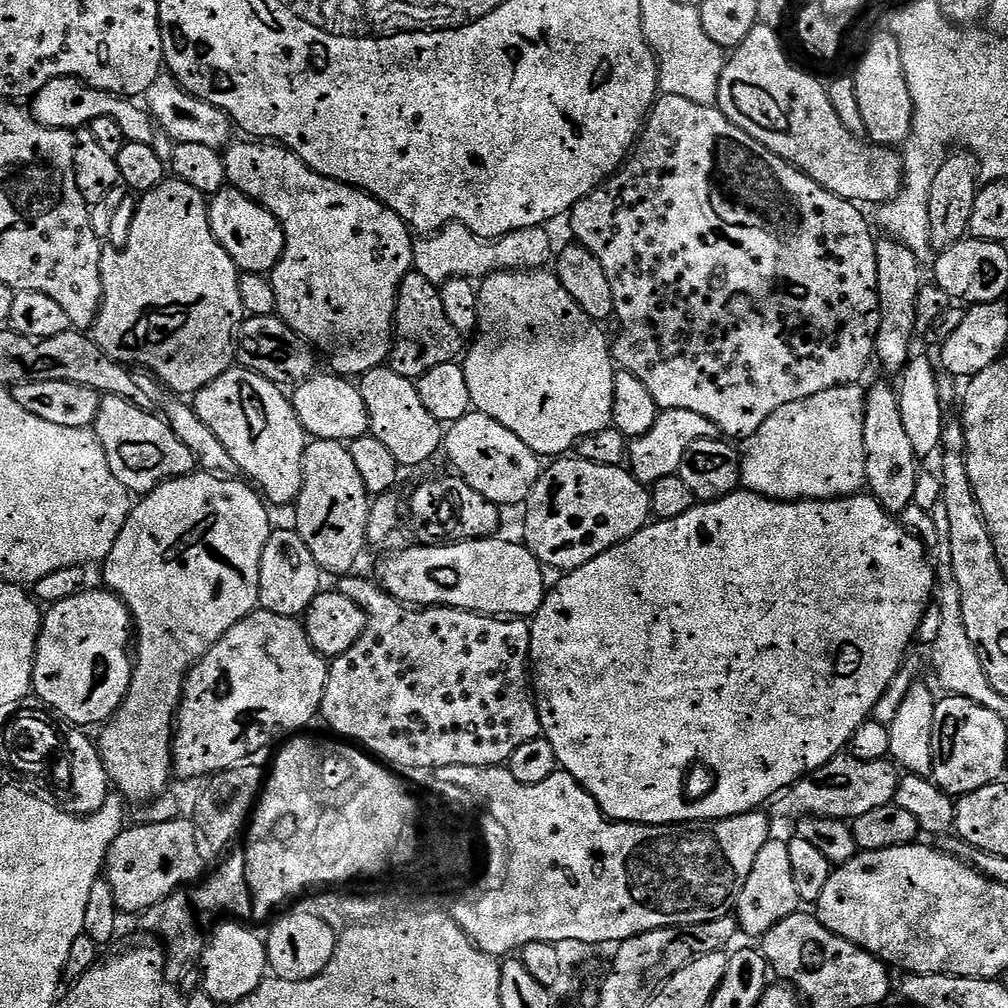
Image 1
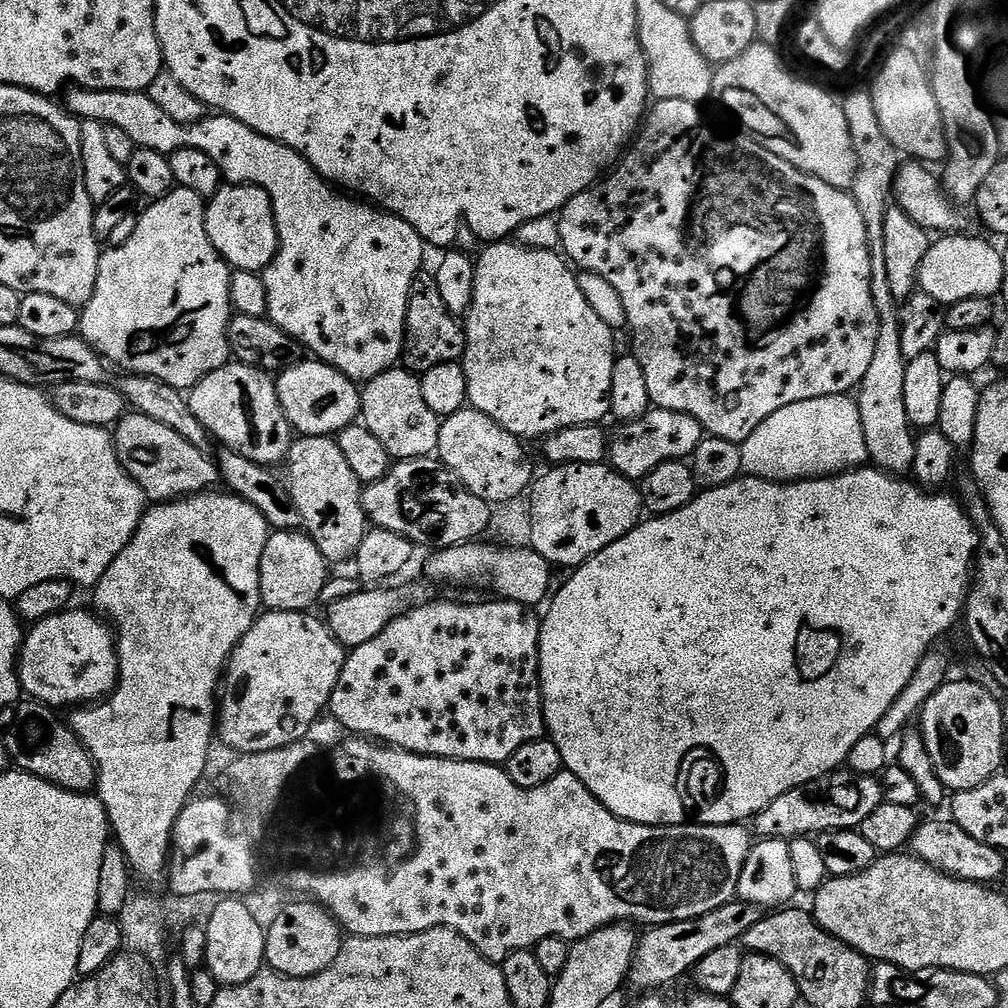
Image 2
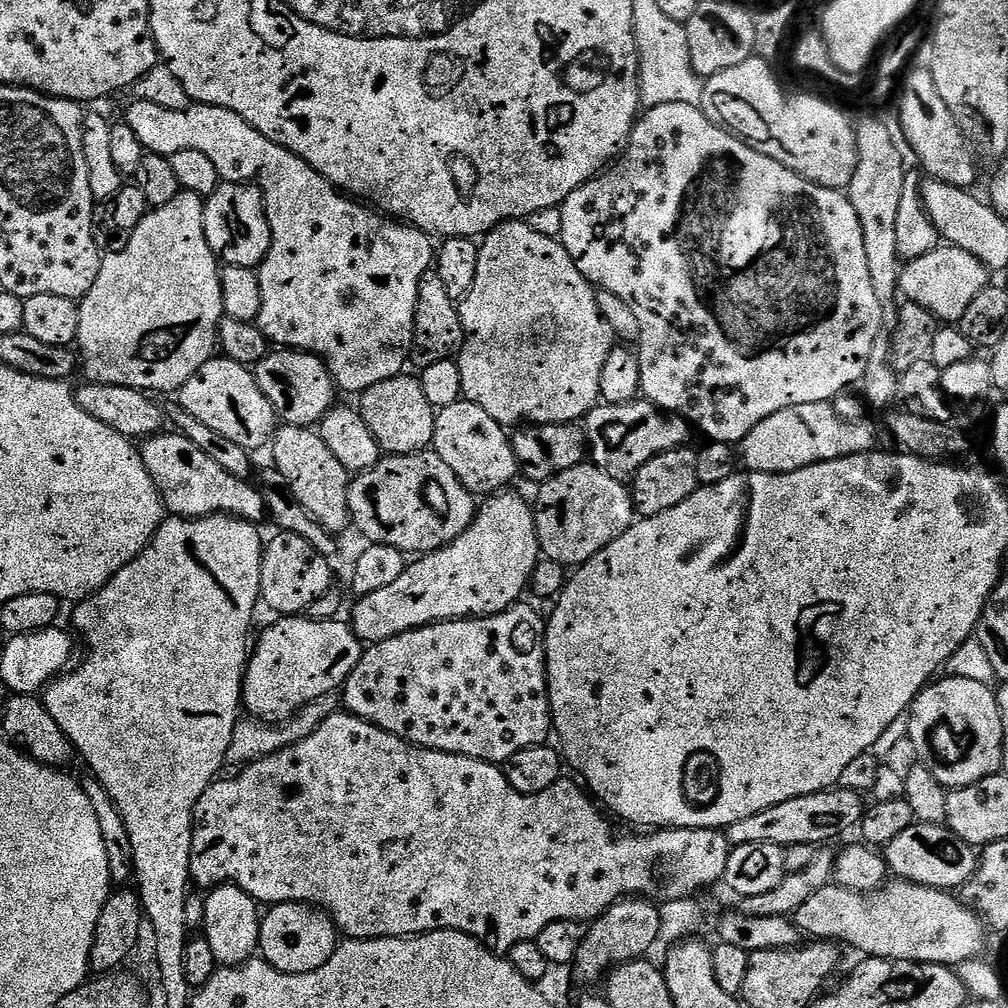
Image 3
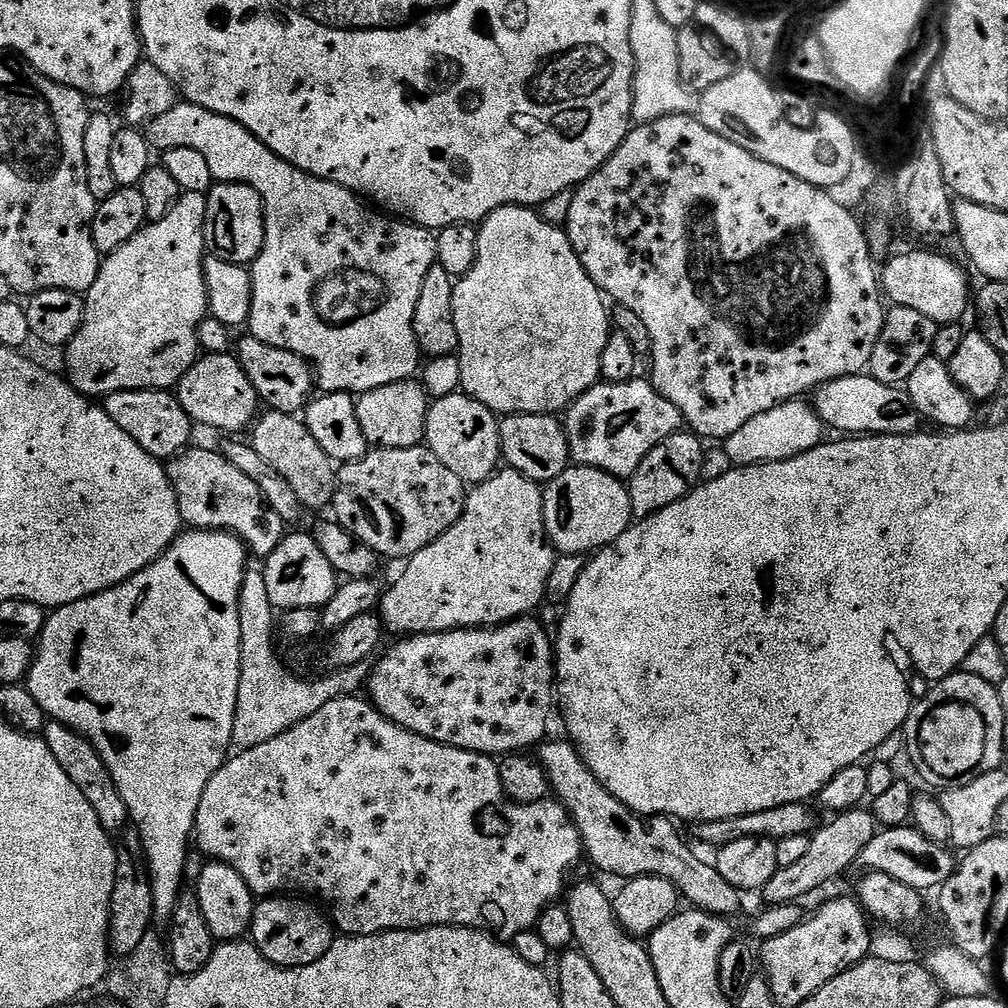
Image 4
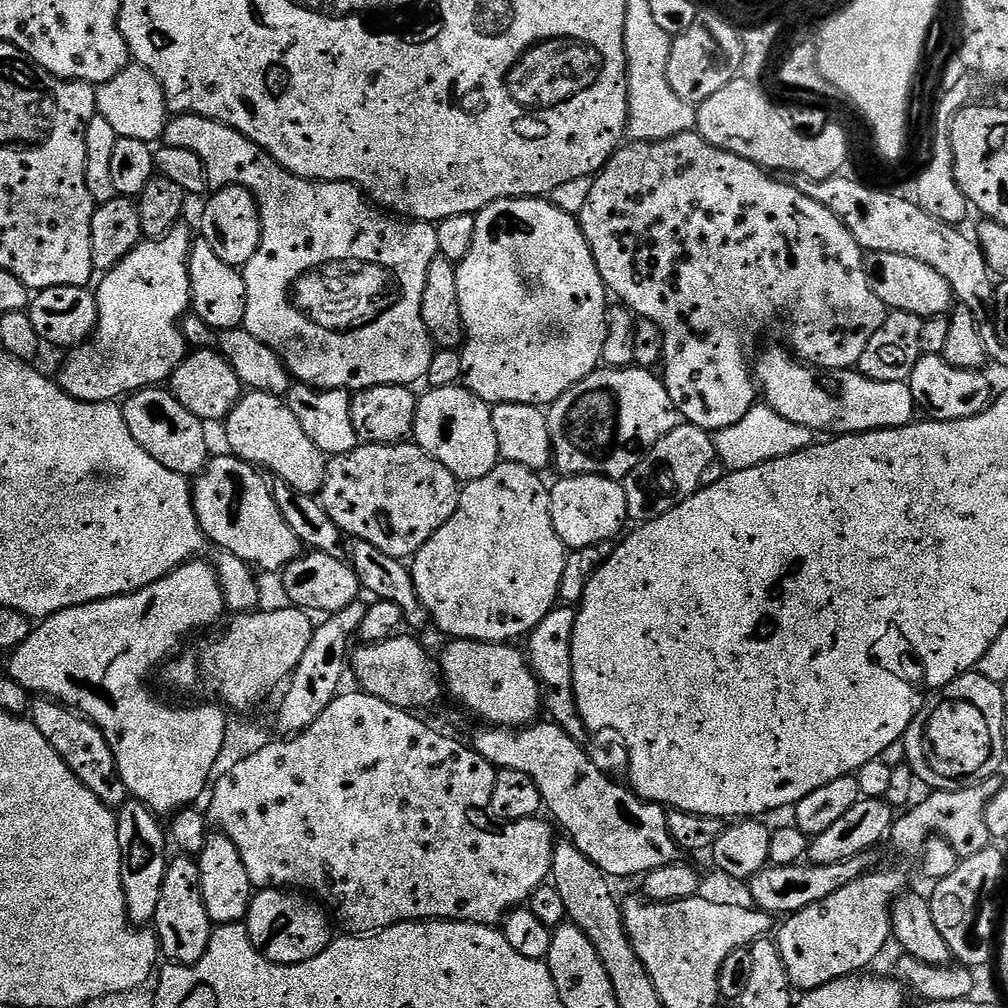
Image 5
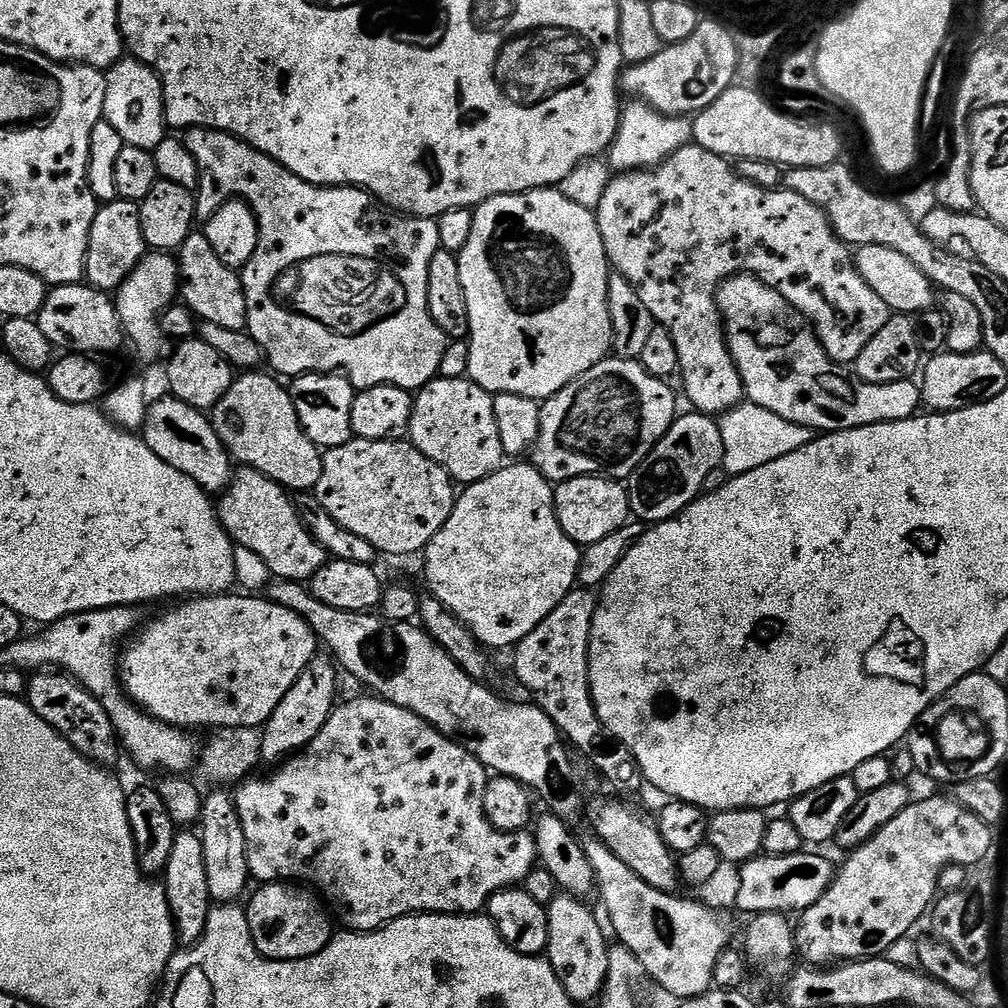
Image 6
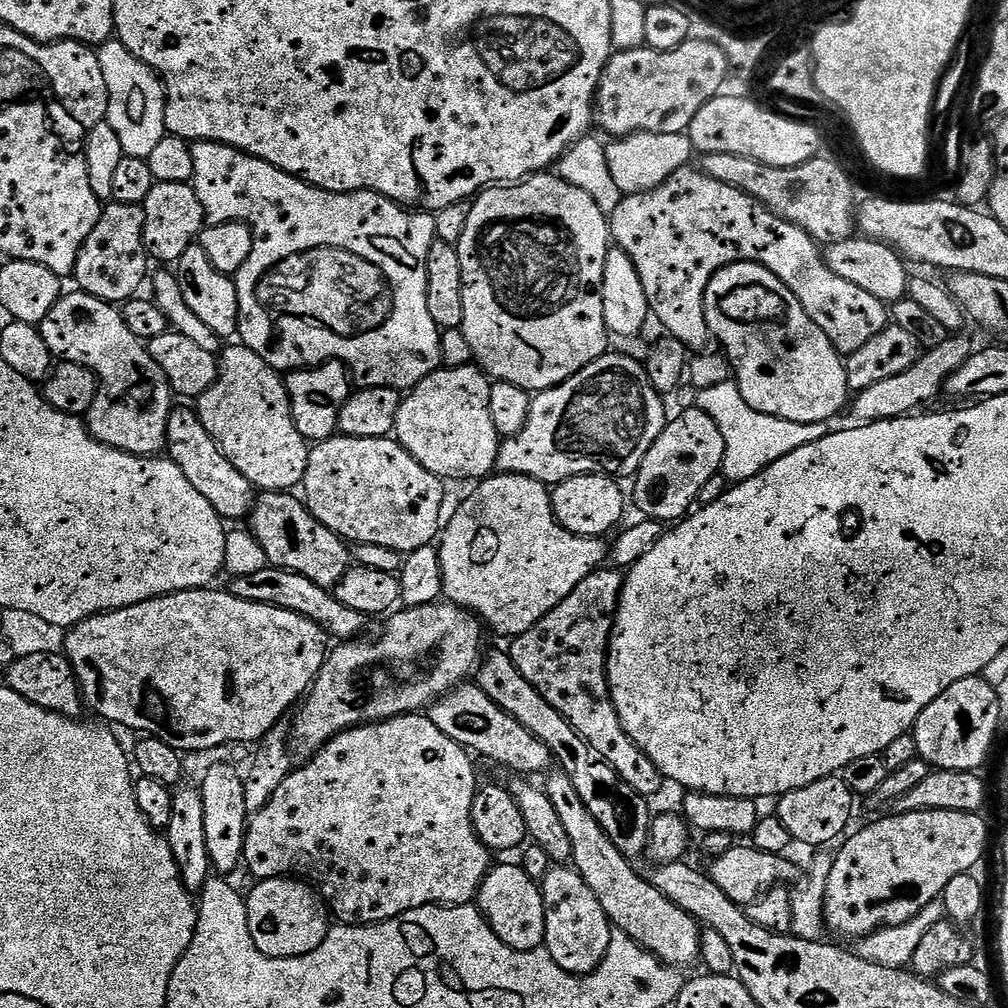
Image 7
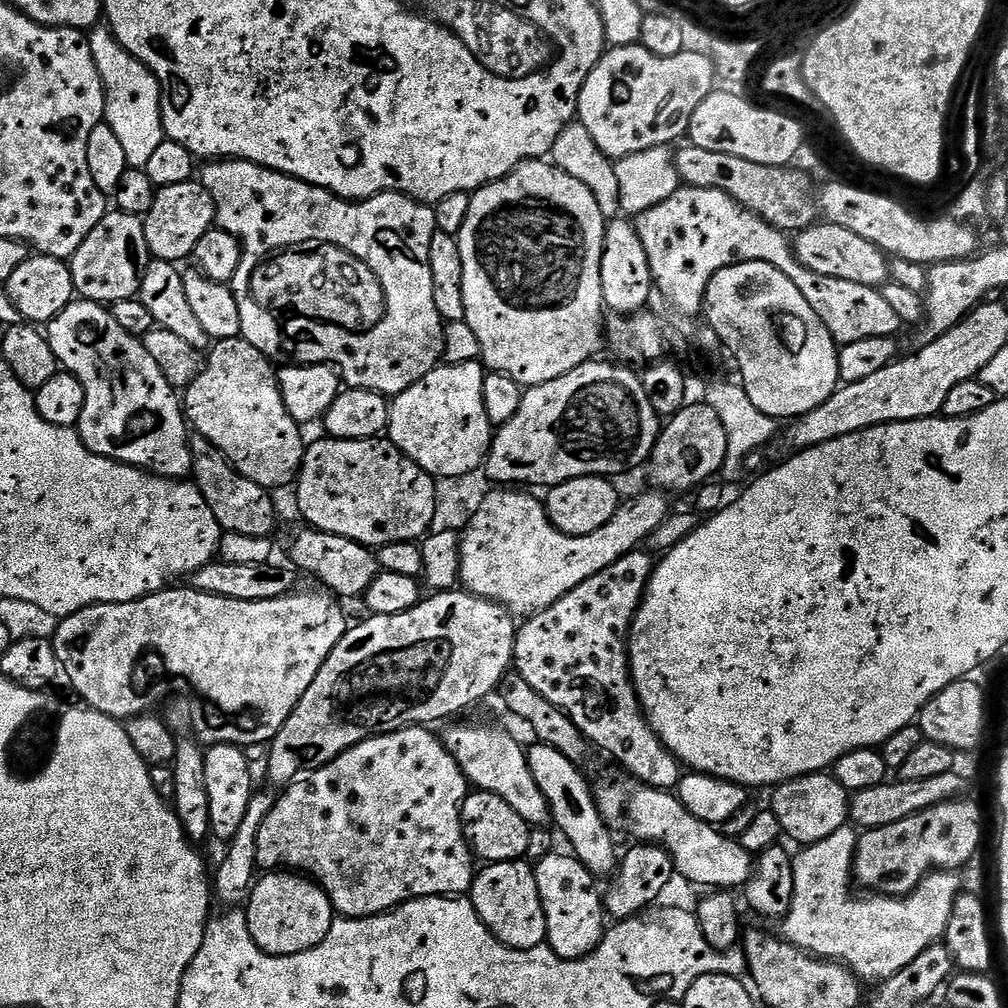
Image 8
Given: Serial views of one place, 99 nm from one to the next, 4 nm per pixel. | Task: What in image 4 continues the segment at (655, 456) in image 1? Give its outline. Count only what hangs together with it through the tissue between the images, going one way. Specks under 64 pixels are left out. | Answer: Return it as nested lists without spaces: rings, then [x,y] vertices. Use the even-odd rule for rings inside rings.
[[[640,379],[617,384],[598,382],[568,405],[562,423],[573,465],[601,468],[612,476],[630,478],[654,446],[681,431],[684,419],[680,411],[652,383]]]

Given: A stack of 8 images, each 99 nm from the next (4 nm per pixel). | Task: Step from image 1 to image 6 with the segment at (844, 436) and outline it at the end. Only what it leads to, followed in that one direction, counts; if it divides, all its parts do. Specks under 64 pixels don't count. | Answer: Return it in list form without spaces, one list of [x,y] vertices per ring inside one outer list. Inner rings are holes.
[[[741,402],[726,413],[723,413],[718,420],[720,433],[722,434],[722,446],[724,447],[723,468],[728,471],[729,477],[750,474],[750,470],[758,470],[758,466],[766,466],[766,462],[774,462],[774,458],[786,458],[786,454],[794,454],[794,450],[802,450],[814,439],[812,429],[797,422],[786,421],[778,414],[763,409],[751,402]]]

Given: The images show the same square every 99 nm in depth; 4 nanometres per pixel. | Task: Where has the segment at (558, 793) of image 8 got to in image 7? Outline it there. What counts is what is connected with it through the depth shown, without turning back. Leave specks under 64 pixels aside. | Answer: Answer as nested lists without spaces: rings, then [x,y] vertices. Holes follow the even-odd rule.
[[[549,771],[546,779],[548,779],[548,784],[546,783],[548,797],[554,802],[554,810],[558,810],[558,818],[562,818],[562,826],[566,826],[566,834],[570,834],[571,863],[576,871],[582,874],[586,886],[590,886],[590,890],[594,890],[598,902],[602,902],[602,910],[606,910],[608,919],[619,931],[639,942],[647,952],[653,952],[663,964],[681,966],[680,964],[697,963],[700,960],[701,925],[697,924],[693,916],[686,914],[686,910],[674,906],[674,902],[670,902],[670,898],[663,896],[651,882],[645,877],[643,880],[632,869],[635,867],[622,855],[618,846],[614,846],[614,842],[610,842],[610,838],[606,838],[602,826],[598,826],[598,822],[594,822],[594,814],[590,814],[590,810],[586,810],[582,798],[578,798],[578,790],[574,790],[574,782],[570,782],[570,778],[565,772]]]

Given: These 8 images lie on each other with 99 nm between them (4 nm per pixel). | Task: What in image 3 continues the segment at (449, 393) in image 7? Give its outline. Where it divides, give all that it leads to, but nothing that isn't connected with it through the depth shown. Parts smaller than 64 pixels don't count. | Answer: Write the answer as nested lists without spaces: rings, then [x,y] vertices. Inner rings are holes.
[[[463,398],[454,406],[437,411],[432,448],[473,494],[495,494],[507,489],[511,485],[508,483],[518,476],[512,442],[505,425],[490,418],[482,406]]]

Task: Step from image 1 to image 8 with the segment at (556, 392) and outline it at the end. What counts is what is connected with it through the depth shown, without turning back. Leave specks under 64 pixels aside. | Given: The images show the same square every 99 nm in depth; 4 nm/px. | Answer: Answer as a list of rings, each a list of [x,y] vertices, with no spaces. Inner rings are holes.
[[[529,158],[523,164],[518,165],[508,176],[504,176],[501,180],[495,180],[492,184],[485,184],[484,187],[476,189],[472,193],[472,201],[470,202],[470,214],[466,214],[466,222],[462,226],[458,237],[460,249],[462,250],[462,298],[464,299],[464,318],[468,323],[470,330],[474,330],[474,334],[478,338],[478,346],[483,363],[487,365],[491,371],[501,372],[510,378],[514,378],[514,382],[518,382],[525,389],[533,388],[539,384],[546,382],[554,382],[554,378],[562,378],[566,374],[570,374],[570,370],[574,370],[578,366],[582,366],[587,360],[599,357],[601,355],[600,347],[603,346],[604,340],[606,344],[606,332],[604,336],[604,312],[606,313],[606,305],[604,295],[602,294],[602,250],[604,249],[604,229],[606,227],[606,218],[602,214],[602,210],[598,210],[598,202],[594,202],[594,194],[590,194],[590,190],[586,190],[586,186],[582,186],[582,182],[578,182],[578,178],[570,178],[570,174],[566,174],[561,168],[557,168],[555,164],[544,158]]]

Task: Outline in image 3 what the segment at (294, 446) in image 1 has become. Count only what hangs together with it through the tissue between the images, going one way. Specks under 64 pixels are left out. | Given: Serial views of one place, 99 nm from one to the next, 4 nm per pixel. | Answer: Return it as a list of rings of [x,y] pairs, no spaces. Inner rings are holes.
[[[213,358],[181,386],[178,393],[179,407],[185,408],[198,422],[218,430],[230,442],[249,450],[267,449],[278,431],[278,417],[274,406],[262,394],[251,367],[227,358]]]

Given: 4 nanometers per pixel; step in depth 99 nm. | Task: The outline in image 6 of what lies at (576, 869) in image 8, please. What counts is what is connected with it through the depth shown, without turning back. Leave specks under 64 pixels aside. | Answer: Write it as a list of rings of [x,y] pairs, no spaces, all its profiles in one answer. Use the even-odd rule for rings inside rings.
[[[558,894],[546,906],[550,926],[546,958],[554,974],[558,974],[566,994],[570,994],[578,1006],[584,1006],[592,999],[593,1003],[610,980],[610,948],[608,952],[608,940],[604,937],[605,925],[601,917],[596,917],[584,904],[587,903],[579,896]]]

